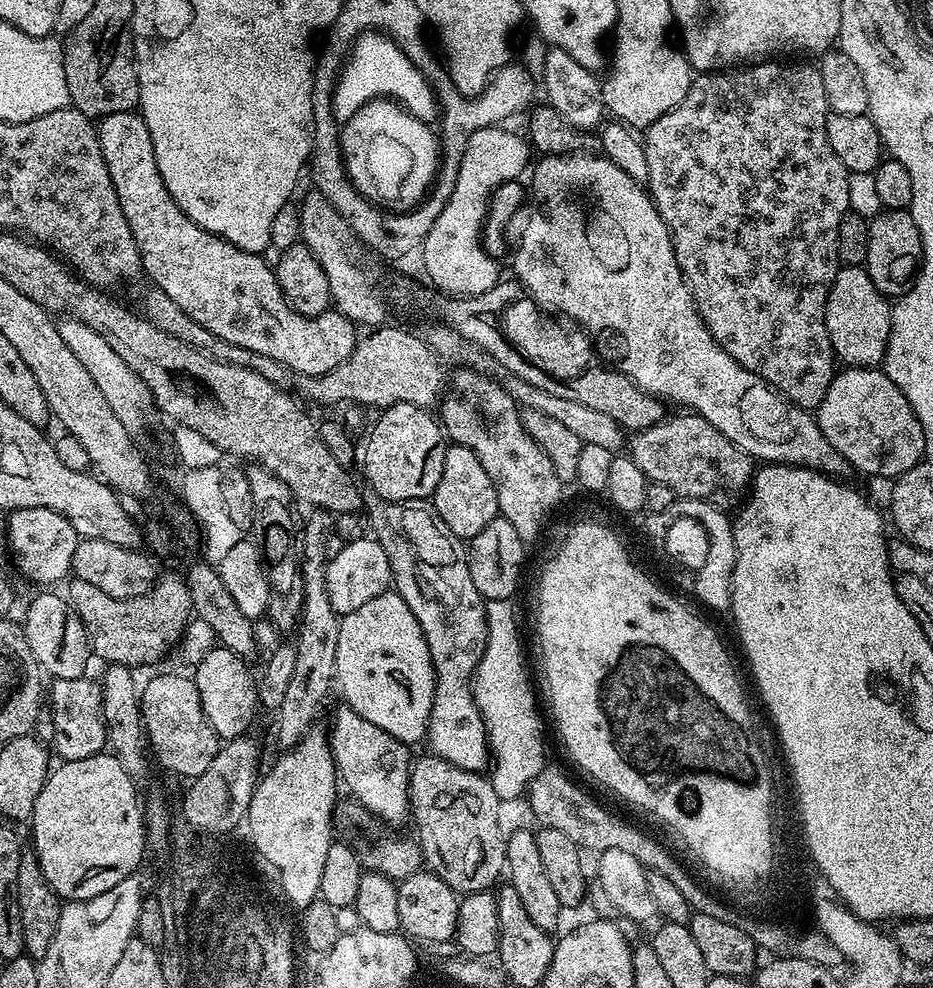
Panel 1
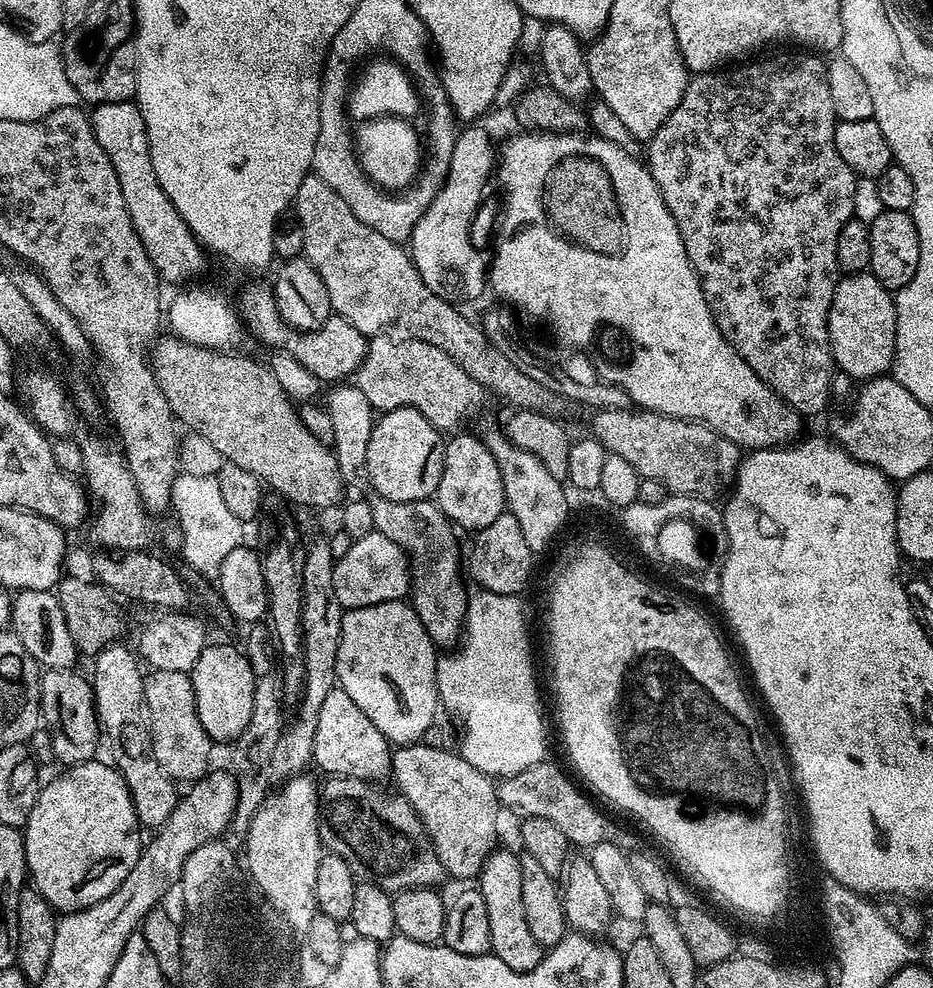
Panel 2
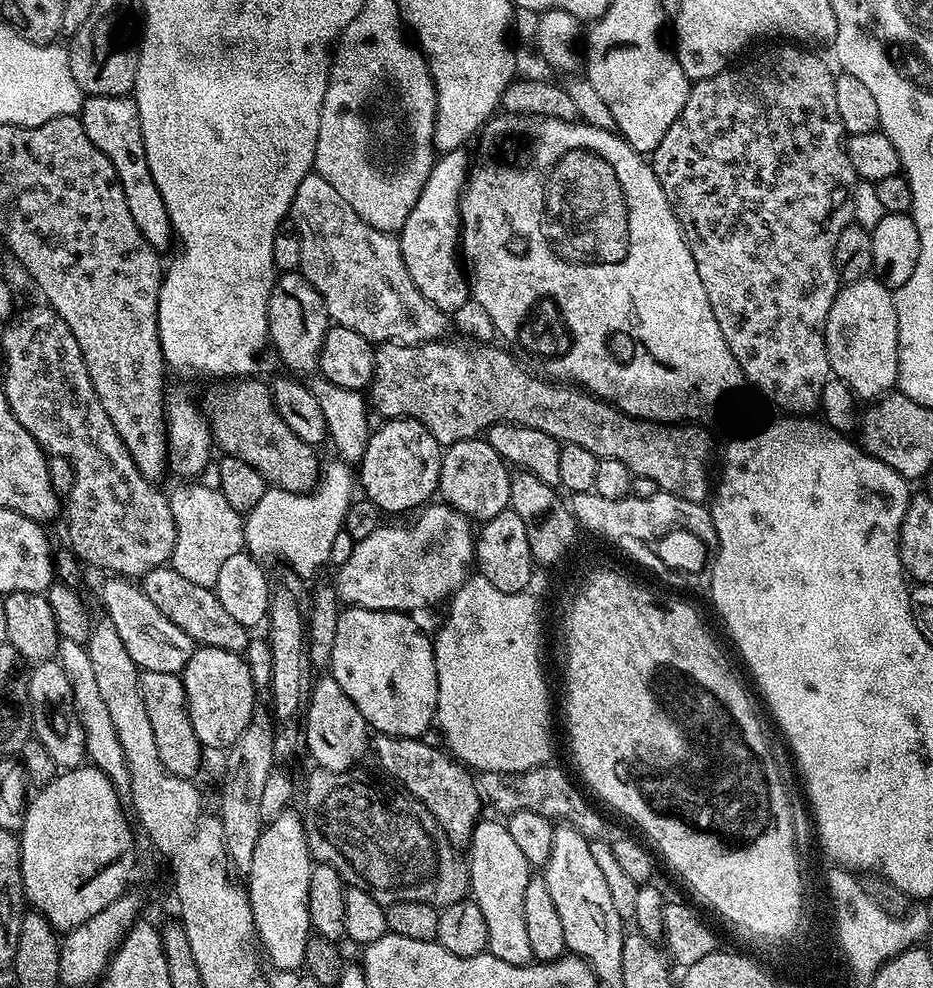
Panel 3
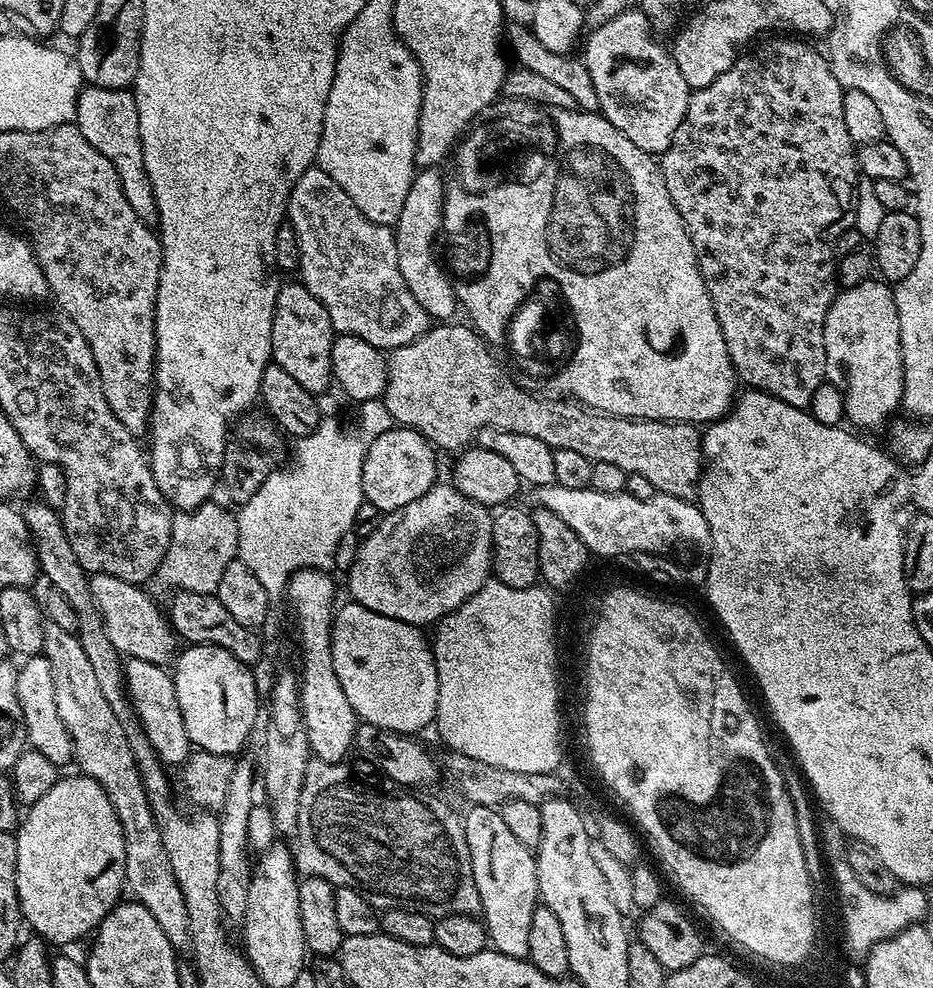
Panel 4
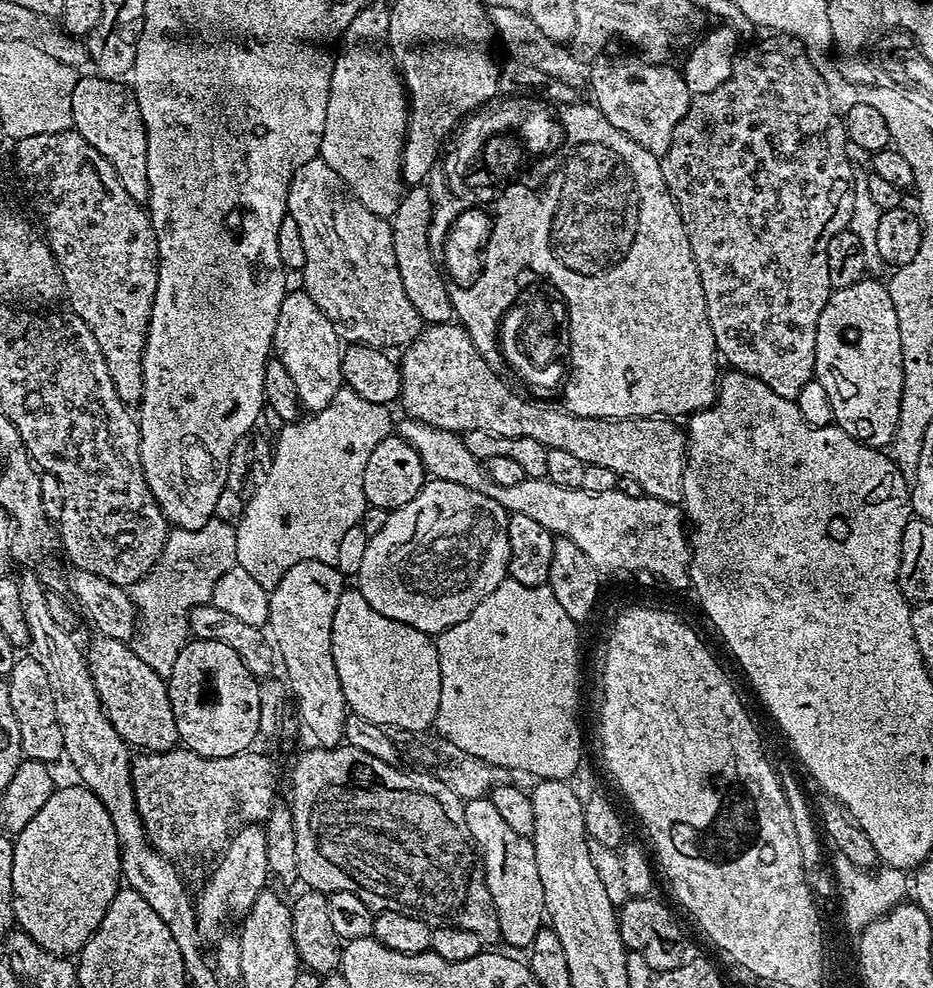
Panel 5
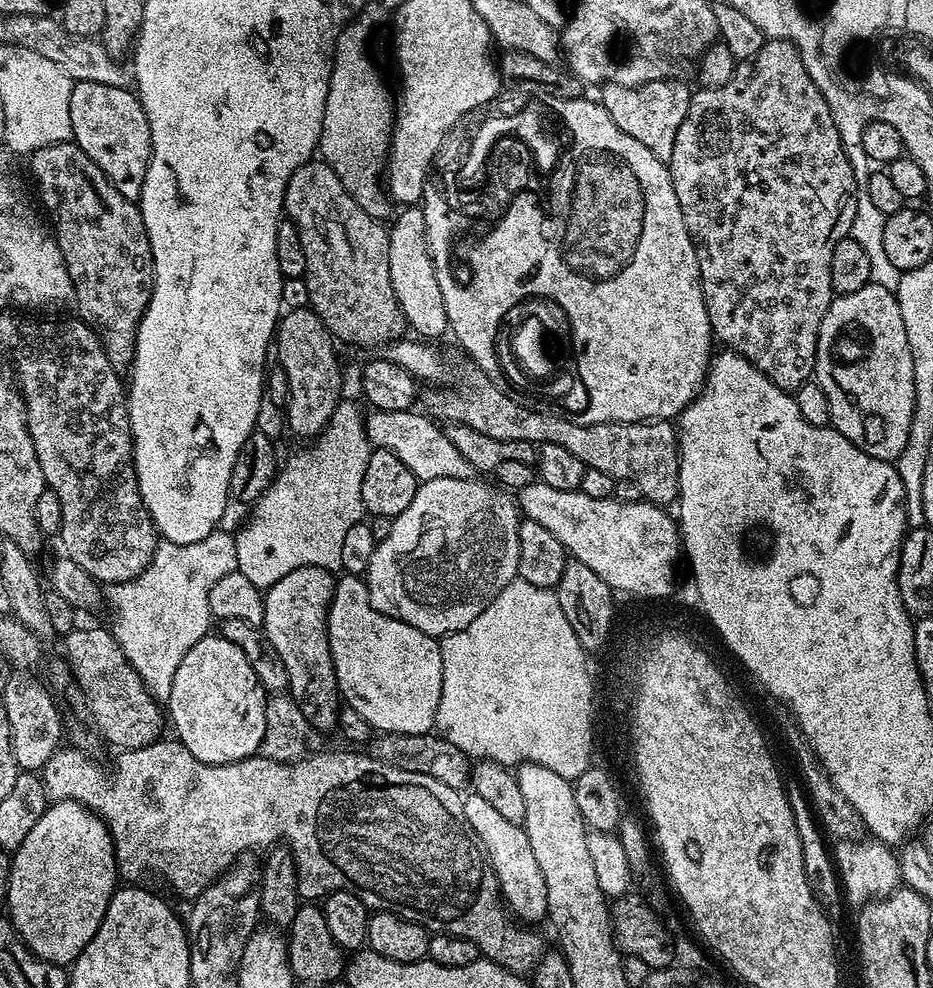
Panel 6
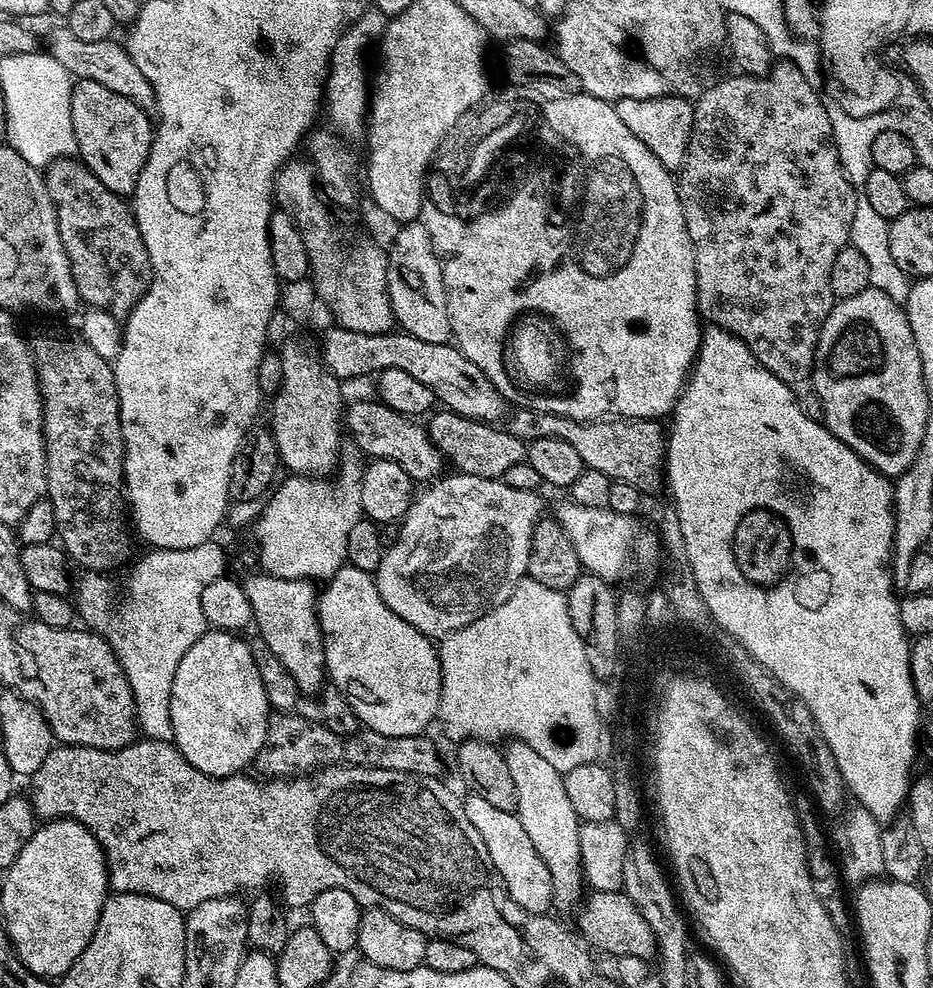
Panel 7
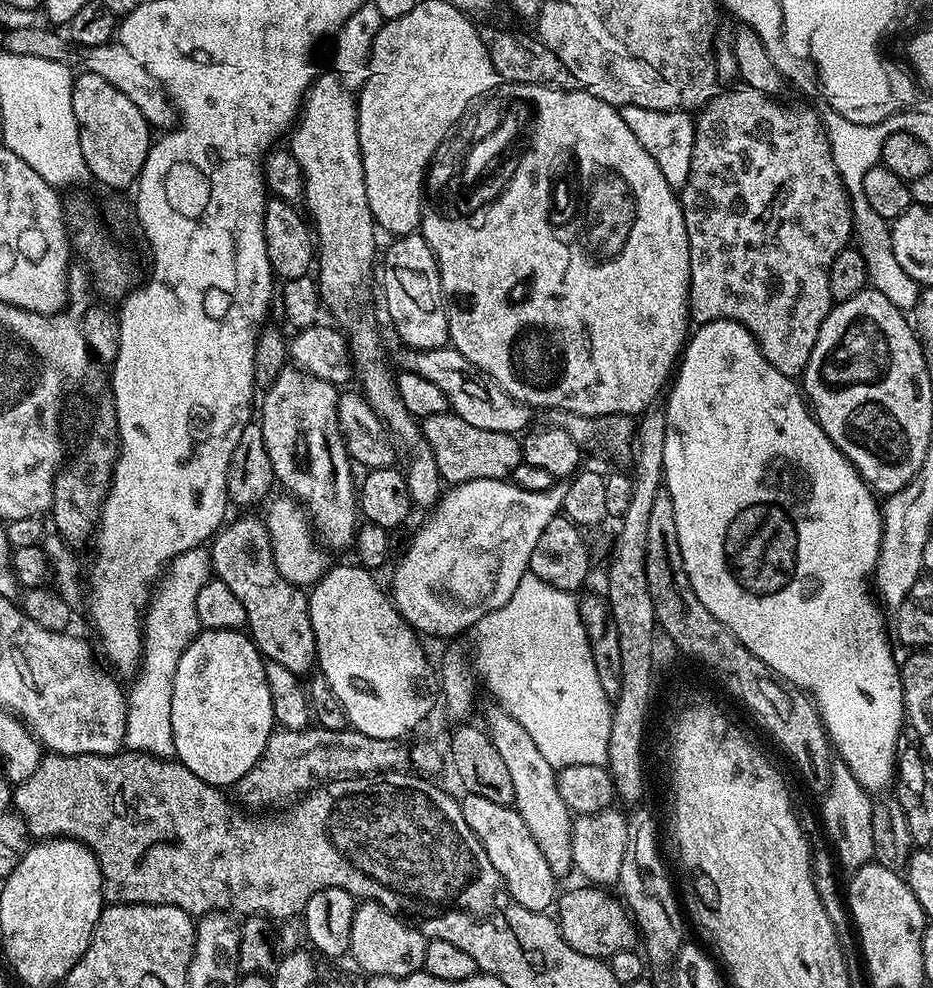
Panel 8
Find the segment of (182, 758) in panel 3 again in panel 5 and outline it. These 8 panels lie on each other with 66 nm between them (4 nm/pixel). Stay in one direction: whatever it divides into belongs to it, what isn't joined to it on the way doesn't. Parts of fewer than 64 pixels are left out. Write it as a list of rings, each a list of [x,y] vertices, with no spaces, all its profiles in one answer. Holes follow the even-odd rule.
[[[102,635],[95,639],[86,648],[88,669],[94,678],[104,713],[110,718],[114,730],[118,730],[120,737],[133,749],[145,753],[171,752],[177,747],[179,736],[165,677],[142,661],[131,643]]]

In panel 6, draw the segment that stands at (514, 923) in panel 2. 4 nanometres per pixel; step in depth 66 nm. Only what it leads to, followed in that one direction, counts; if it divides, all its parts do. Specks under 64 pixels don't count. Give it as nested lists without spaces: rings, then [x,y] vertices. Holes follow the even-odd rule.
[[[475,794],[463,797],[466,810],[466,822],[474,830],[474,834],[484,847],[484,853],[492,864],[496,875],[499,895],[502,897],[509,913],[517,921],[528,926],[536,926],[548,915],[546,902],[546,878],[542,878],[542,870],[538,870],[538,858],[534,858],[534,850],[530,847],[530,838],[526,838],[523,827],[514,822],[506,822],[502,814],[498,814],[482,798]]]

